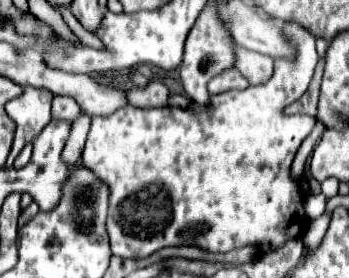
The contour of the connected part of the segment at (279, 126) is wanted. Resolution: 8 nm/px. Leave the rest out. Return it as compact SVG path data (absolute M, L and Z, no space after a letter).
M284 23L284 31L288 33L290 43L298 49L298 57L294 63L284 61L284 59L276 59L274 61L274 75L270 81L266 81L264 85L254 85L254 87L246 87L246 89L232 89L232 91L224 91L220 95L212 95L210 97L210 109L204 113L192 113L190 109L180 109L180 107L158 107L158 109L136 109L136 107L120 107L120 111L114 111L112 115L106 117L96 117L92 119L92 127L88 133L88 141L82 153L82 163L92 169L104 183L108 183L110 187L110 209L108 209L108 235L110 235L110 249L114 255L118 257L130 257L130 259L144 259L152 253L156 253L162 247L176 247L176 245L196 245L200 249L206 251L214 251L214 253L228 253L232 249L238 247L258 247L262 249L262 253L274 251L276 247L282 247L288 239L298 239L310 219L306 219L304 215L304 193L298 185L298 181L294 181L294 177L290 175L290 167L294 161L294 155L300 147L300 143L310 135L316 119L314 117L306 117L306 115L284 115L284 107L298 101L304 91L308 89L308 83L314 75L314 67L318 63L318 55L316 55L316 37L308 31L304 31L304 27L296 25L296 23Z

